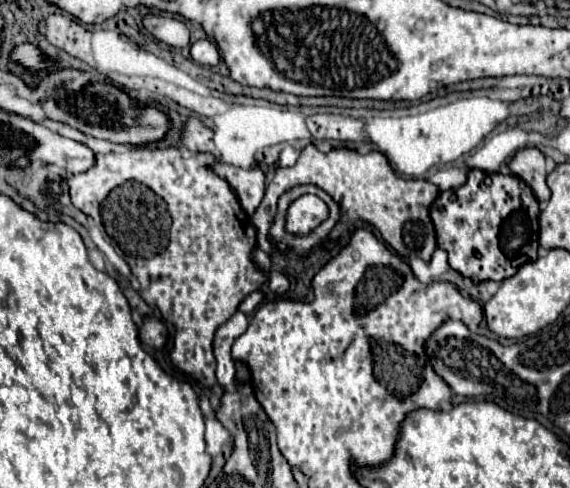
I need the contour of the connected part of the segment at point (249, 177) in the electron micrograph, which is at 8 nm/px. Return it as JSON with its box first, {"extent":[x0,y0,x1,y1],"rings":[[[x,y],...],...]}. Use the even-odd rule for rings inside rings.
{"extent":[209,161,265,215],"rings":[[[215,161],[209,167],[215,175],[223,177],[235,197],[239,197],[239,203],[243,205],[243,211],[247,215],[253,215],[253,211],[259,207],[263,193],[265,193],[265,175],[259,167],[251,167],[251,169],[239,169],[235,165],[223,163],[223,161]]]}

